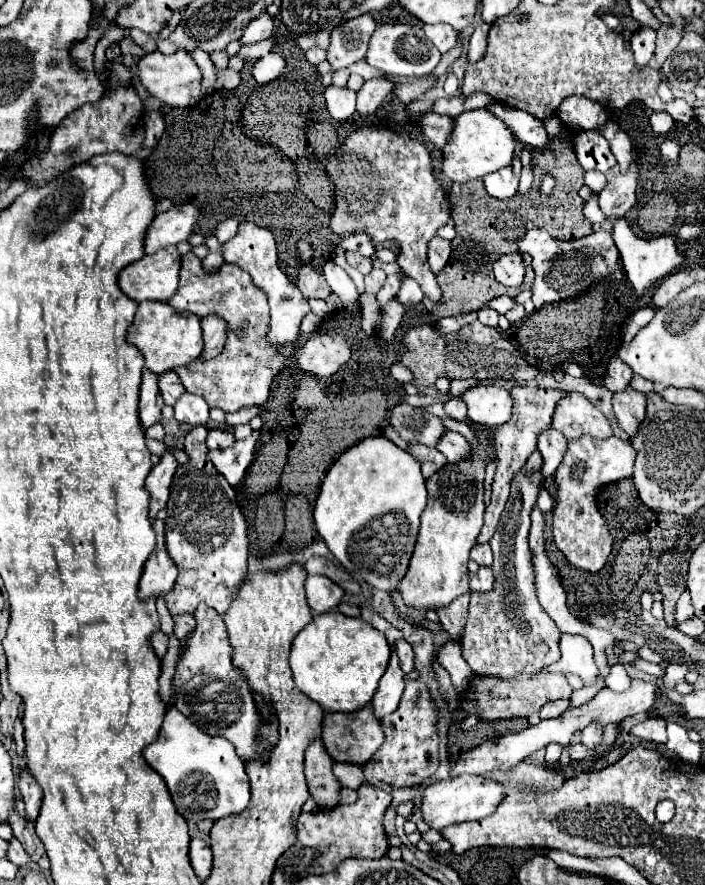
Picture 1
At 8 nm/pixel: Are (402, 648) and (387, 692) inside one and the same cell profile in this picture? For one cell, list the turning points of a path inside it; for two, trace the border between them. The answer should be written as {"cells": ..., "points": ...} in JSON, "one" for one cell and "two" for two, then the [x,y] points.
{"cells":"two","points":[[393,648],[395,649],[399,661],[399,666],[401,667],[401,670],[404,672],[404,675]]}

